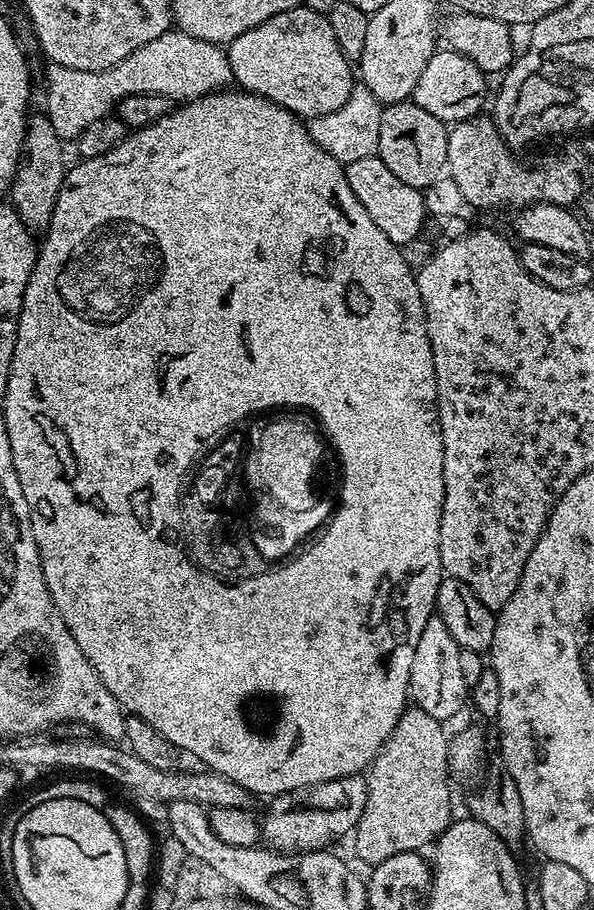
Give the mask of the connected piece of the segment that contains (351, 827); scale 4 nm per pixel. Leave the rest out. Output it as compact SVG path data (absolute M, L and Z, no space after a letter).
M363 775L343 776L337 780L327 780L307 789L308 800L302 798L300 792L283 792L281 796L269 799L268 813L262 816L260 834L263 843L274 852L314 852L327 849L335 840L344 835L355 833L358 822L362 818L362 810L366 810L366 794L368 782Z

